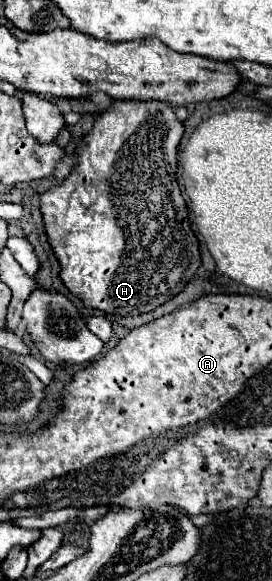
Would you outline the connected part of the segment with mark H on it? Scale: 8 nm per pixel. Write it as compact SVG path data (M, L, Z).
M115 100L107 110L103 110L99 114L91 132L83 136L83 146L79 150L79 160L73 166L71 174L61 184L57 184L57 186L49 188L45 194L41 194L39 202L41 202L41 214L43 214L43 228L45 228L49 246L51 246L51 250L53 250L53 254L59 260L59 266L61 266L59 278L63 280L63 284L67 286L67 290L71 294L81 298L81 302L87 308L101 310L101 312L111 314L111 316L139 316L139 314L151 312L157 306L171 300L173 296L177 296L185 288L185 284L191 280L195 270L199 268L199 264L201 264L199 242L197 242L197 238L195 238L195 234L189 226L187 206L185 206L185 200L181 198L181 192L179 192L179 186L177 186L177 146L181 142L183 132L185 132L183 122L177 120L173 106L167 104L167 102Z

